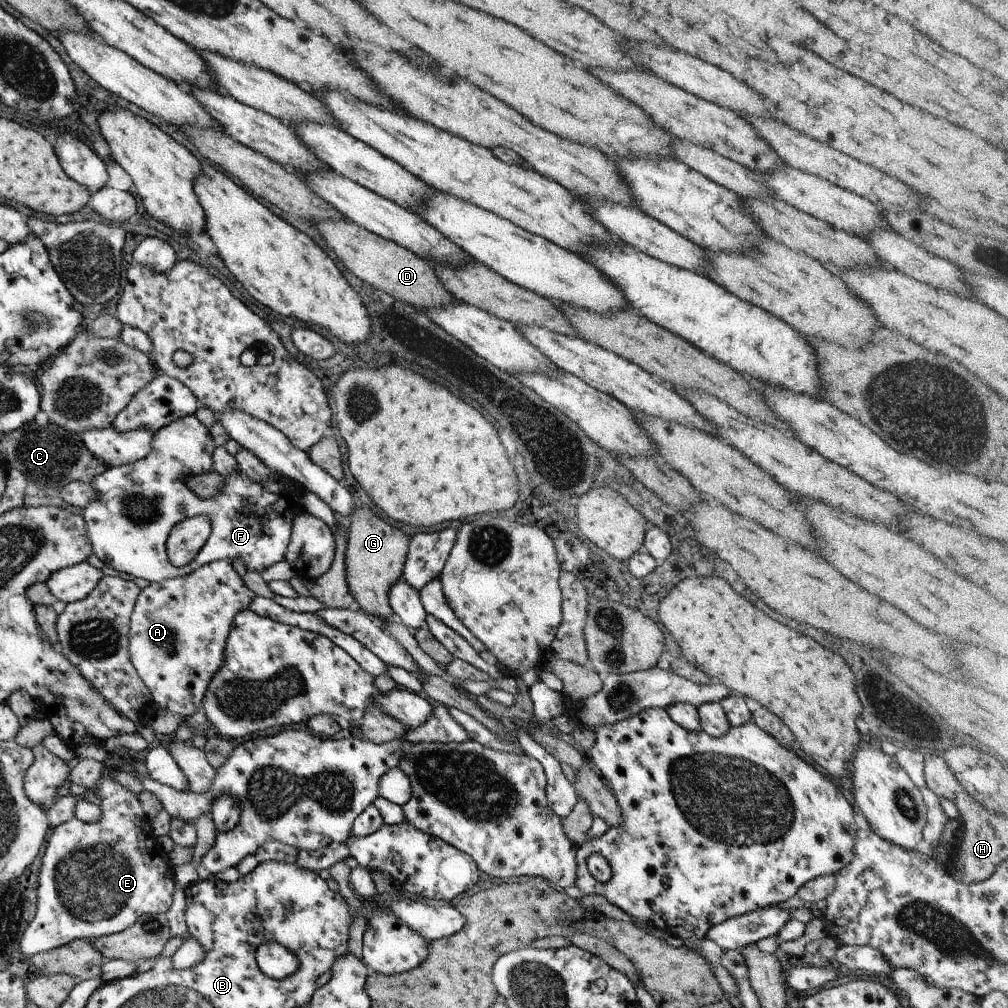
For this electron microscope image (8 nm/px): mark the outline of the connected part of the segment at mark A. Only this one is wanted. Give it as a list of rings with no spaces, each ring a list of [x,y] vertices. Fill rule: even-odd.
[[[223,559],[208,562],[189,575],[149,583],[138,592],[130,614],[128,655],[157,708],[185,718],[201,706],[208,682],[223,665],[232,618],[235,613],[247,609],[253,597],[254,592],[245,586],[231,562]]]

